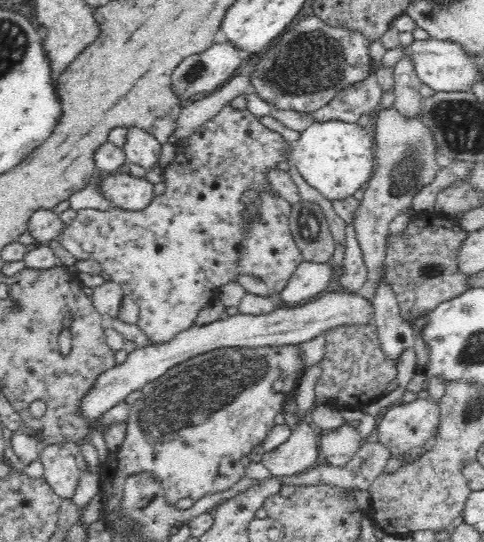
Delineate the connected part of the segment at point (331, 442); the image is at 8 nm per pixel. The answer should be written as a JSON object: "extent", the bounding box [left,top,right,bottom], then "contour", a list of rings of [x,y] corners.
{"extent":[319,425,362,466],"contour":[[[340,425],[319,437],[319,448],[322,451],[321,460],[329,465],[345,466],[361,449],[362,438],[356,427]]]}

